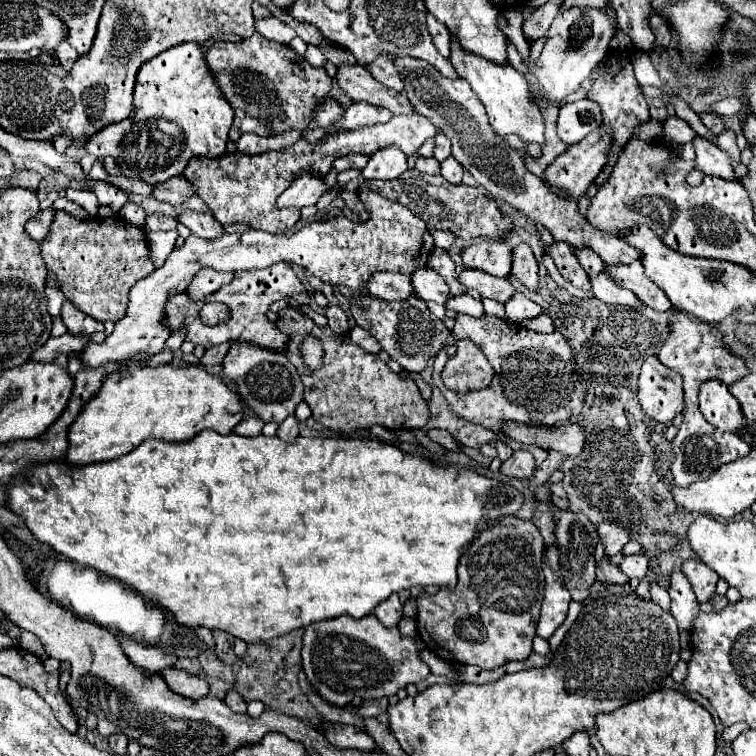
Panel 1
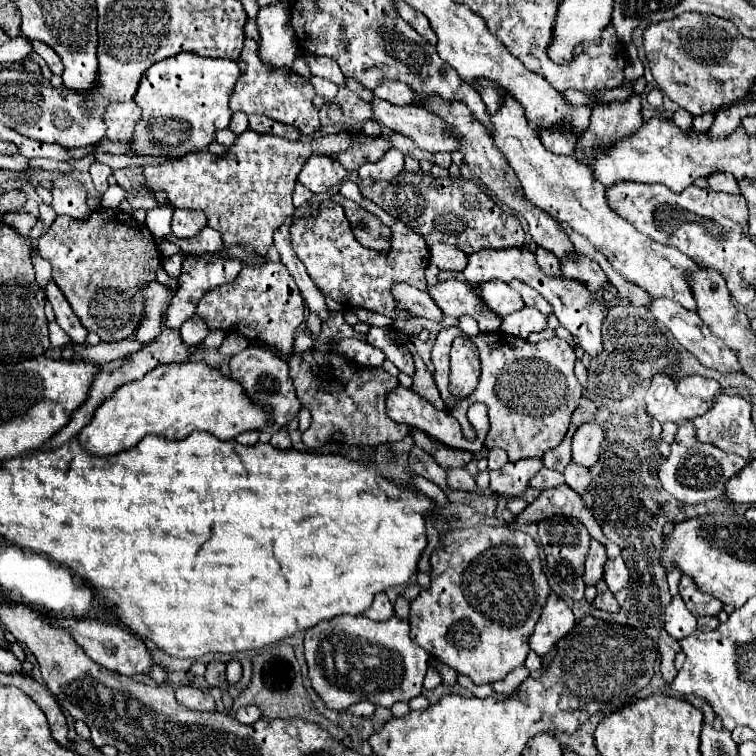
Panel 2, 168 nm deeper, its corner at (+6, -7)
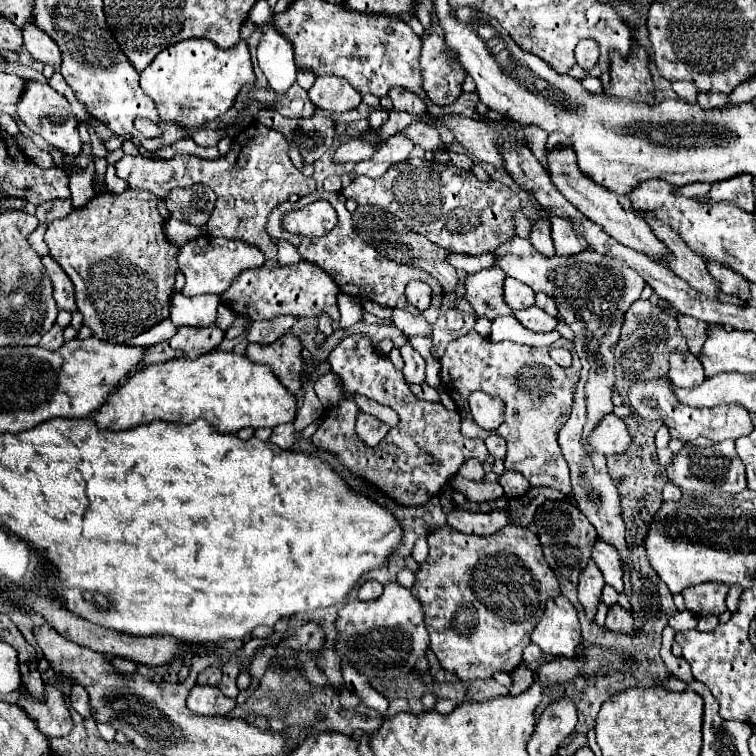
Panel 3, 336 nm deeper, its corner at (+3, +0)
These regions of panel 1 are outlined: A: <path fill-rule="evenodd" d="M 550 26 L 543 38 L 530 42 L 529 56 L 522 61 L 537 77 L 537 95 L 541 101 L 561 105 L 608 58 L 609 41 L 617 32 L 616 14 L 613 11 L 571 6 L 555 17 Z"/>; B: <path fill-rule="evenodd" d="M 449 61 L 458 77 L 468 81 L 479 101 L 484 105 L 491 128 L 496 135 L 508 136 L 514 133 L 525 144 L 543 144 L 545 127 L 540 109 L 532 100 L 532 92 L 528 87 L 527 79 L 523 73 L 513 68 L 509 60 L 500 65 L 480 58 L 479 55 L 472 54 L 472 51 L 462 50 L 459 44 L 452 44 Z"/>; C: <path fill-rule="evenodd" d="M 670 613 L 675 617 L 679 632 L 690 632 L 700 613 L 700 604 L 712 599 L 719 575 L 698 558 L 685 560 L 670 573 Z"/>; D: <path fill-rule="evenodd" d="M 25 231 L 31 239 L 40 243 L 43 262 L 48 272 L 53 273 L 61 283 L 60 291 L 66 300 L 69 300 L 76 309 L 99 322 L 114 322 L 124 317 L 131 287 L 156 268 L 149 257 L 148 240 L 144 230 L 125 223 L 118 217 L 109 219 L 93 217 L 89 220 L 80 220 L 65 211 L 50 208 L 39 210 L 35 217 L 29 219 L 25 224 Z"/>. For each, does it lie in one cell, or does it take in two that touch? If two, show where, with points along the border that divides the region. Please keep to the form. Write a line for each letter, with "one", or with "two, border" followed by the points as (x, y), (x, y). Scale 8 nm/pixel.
A: one
B: one
C: two, border (680, 568), (680, 571), (691, 585), (692, 592), (699, 604)
D: two, border (56, 210), (52, 216), (48, 231), (40, 243)

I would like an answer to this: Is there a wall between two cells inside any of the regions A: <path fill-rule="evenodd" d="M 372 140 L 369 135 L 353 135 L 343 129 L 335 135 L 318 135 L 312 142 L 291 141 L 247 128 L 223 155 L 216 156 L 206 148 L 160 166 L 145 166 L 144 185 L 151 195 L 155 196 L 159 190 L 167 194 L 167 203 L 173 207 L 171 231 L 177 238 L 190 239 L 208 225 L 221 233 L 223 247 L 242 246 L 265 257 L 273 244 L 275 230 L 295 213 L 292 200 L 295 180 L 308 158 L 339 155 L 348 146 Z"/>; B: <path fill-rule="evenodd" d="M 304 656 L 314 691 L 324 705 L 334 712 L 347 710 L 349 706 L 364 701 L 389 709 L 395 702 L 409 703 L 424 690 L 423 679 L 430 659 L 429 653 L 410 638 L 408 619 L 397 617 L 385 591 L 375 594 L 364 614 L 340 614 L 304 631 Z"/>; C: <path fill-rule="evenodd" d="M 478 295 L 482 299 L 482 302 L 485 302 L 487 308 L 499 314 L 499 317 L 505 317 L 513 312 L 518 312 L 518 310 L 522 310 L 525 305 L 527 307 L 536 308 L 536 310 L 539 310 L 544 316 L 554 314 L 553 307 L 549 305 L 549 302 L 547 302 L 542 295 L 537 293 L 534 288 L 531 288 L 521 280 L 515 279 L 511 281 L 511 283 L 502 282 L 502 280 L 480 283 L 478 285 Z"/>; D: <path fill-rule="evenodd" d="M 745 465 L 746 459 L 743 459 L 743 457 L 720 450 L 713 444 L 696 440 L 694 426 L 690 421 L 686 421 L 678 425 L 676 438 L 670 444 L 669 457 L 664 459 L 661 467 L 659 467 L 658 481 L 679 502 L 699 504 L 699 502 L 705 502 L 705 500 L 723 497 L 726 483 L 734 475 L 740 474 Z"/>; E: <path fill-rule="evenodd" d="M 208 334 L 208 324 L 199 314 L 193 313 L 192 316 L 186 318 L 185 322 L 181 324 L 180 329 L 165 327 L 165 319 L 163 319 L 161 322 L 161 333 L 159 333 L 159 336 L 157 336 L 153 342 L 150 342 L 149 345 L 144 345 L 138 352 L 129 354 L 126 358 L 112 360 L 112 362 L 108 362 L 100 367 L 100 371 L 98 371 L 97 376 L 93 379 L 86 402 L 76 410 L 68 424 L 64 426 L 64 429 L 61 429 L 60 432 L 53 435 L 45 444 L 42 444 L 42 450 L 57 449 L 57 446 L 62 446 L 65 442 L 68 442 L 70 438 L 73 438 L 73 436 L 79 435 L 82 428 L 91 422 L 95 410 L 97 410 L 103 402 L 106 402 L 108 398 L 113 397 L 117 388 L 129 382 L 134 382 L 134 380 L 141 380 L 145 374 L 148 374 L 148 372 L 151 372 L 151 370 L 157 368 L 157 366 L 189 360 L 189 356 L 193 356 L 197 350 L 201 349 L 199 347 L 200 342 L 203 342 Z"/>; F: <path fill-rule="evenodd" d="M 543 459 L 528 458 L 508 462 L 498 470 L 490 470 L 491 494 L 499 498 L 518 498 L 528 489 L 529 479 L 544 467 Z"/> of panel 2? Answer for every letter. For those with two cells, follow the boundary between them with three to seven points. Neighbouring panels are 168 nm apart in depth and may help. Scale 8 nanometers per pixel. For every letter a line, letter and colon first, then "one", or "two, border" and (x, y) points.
A: two, border (173, 209), (181, 207), (201, 210), (208, 224)
B: two, border (393, 612), (390, 617), (382, 621), (373, 620), (363, 614)
C: two, border (508, 285), (520, 295), (526, 304)
D: one
E: two, border (178, 329), (180, 338), (187, 345), (196, 344), (198, 346)
F: one

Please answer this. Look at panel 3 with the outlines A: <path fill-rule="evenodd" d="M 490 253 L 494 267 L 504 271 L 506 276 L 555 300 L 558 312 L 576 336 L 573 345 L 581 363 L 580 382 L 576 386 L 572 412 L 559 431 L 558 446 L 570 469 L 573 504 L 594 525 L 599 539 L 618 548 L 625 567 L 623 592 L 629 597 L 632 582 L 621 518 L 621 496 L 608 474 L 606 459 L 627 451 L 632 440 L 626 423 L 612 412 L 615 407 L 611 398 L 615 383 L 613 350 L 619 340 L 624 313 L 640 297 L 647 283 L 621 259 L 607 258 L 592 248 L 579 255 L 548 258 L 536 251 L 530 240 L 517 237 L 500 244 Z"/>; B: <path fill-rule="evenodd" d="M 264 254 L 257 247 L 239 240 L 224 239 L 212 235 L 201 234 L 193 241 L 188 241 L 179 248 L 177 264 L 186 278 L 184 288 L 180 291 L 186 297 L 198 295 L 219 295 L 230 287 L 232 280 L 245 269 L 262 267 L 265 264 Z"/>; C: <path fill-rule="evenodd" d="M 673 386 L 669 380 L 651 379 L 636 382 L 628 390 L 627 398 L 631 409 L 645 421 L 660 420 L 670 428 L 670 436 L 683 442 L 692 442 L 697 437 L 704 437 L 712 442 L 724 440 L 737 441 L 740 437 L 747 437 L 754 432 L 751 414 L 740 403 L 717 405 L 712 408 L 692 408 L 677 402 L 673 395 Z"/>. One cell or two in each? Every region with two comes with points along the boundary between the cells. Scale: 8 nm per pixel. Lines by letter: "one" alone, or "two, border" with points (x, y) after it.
A: two, border (611, 412), (608, 412), (591, 429), (586, 438), (587, 444), (591, 448), (606, 456)
B: one
C: one

